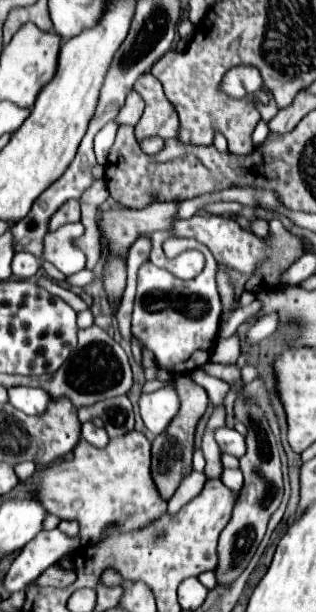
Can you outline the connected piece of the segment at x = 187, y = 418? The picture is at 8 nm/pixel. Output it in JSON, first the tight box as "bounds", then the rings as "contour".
{"bounds":[150,375,206,501],"contour":[[[176,375],[174,377],[178,395],[180,395],[180,411],[178,415],[170,421],[168,429],[158,435],[152,441],[152,465],[150,465],[150,473],[154,479],[154,485],[160,493],[160,497],[164,501],[170,501],[170,497],[174,495],[174,491],[178,489],[180,481],[192,473],[192,453],[194,453],[194,433],[196,433],[196,423],[200,421],[200,417],[204,415],[206,409],[206,391],[204,387],[200,387],[198,383],[194,383],[194,379],[190,375]]]}

